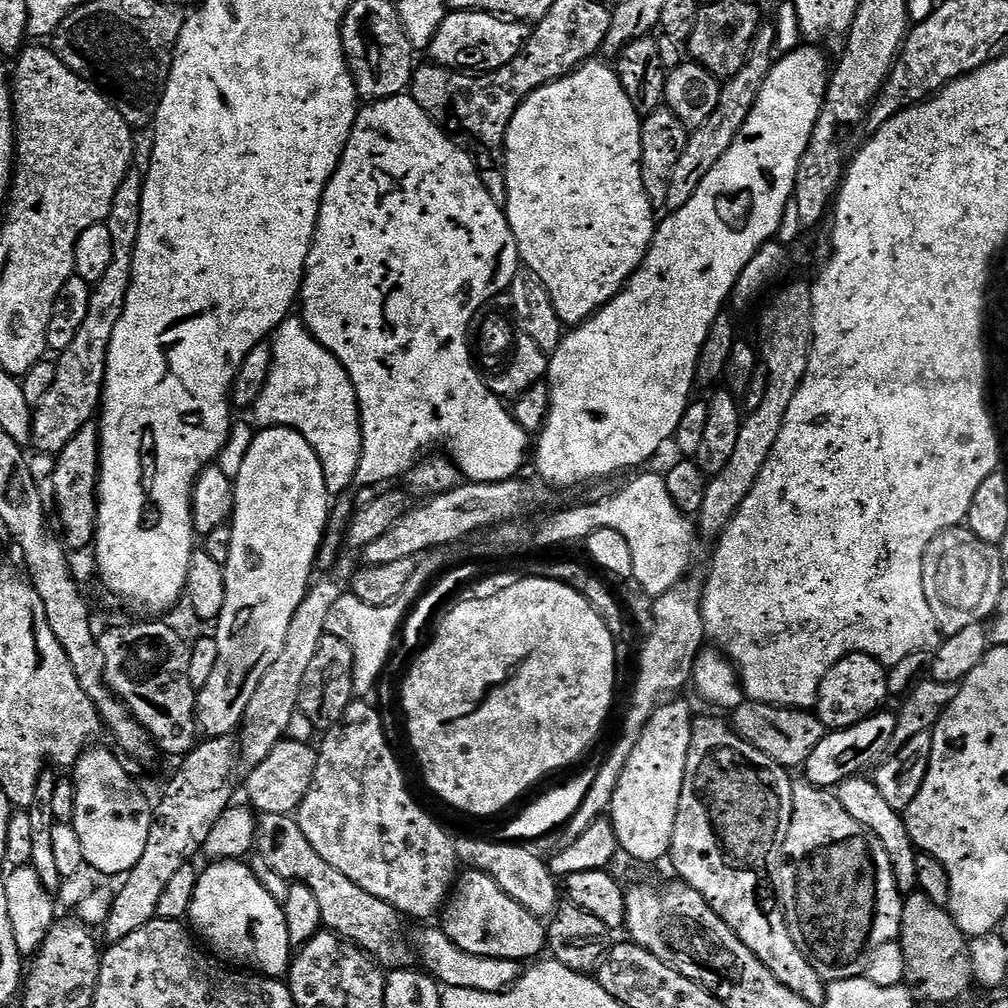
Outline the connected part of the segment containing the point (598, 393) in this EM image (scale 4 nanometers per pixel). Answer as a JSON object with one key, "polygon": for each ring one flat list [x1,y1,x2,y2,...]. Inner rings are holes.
{"polygon":[[804,47,808,48,796,48,793,52,786,53,781,60,779,57,773,63,770,74,764,79,762,90,754,102,754,110,750,110,750,118,746,118,738,138,734,138,730,150,726,150,726,154,722,154,722,158,718,158,714,170,710,170,710,174,706,174,706,178,702,178,702,186,698,186,698,190,694,190,690,202,686,202,686,206,675,209,668,214,672,216,666,217,665,220,663,217,657,223,656,233,652,235,652,247,649,248,646,258,640,263,638,271,625,284,624,289,606,307,598,309,584,323,575,325,565,335,558,350,551,353,546,373,546,383,550,390,548,421,545,422,543,430,538,433,537,440,540,441,537,444,535,441,534,444,536,468,540,471,541,478,539,477,539,479,545,485,548,483,553,484,556,488,576,488,579,484,586,483,587,480,600,480,603,476,612,476,615,472,626,471,627,468,637,467,636,469,639,469,644,466,639,466,639,464,646,463,667,440,669,443,675,437,678,422,682,422,682,414,694,396,692,388,694,389,696,384,698,354,702,350,702,342,706,342,706,334,710,334,710,326,714,322,714,318,718,318,722,314,723,308,720,307,735,293,738,278,742,274,742,270,746,270,750,258,754,258,754,254,758,254,761,246,769,243,775,237,772,235,779,230,780,223,784,220,784,211,787,208,789,211,790,205,793,203,792,191,798,178,800,159,802,154,806,154,806,146,810,142,810,134,818,122,818,114,824,105,824,95,830,79,830,60,828,64,827,58,816,49,819,47]]}

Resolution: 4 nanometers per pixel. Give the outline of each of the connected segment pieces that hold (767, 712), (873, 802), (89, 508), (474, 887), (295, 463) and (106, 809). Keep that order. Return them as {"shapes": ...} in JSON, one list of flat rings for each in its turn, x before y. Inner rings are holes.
{"shapes":[[[745,699,742,706,731,709,730,723,746,742,758,746,762,754,774,758,781,766,789,770,803,769,826,735,826,729,815,711,802,708,779,708,776,704,767,704,757,700]],[[864,774,852,776,836,785,834,791,842,802,846,814,850,814,850,818,862,822,862,826,866,826,866,830,873,832,878,838,878,842,882,842,886,854,890,854,890,866,894,870,894,882,900,893,911,894,917,891,916,883,918,882,918,849,916,843,910,838,910,834,906,830,903,815,898,810,894,810,894,806,888,805,886,798,882,798,882,793,878,791,875,779,868,777,867,780,866,777,867,775]],[[95,423,82,426,62,450,55,453,56,465,50,481,56,512,64,527,62,539,73,553,91,549,96,538,98,498,100,497,100,429]],[[468,870,459,877,443,909,443,916,444,932,470,954,528,962,539,957,539,952,543,953,546,948,546,928,541,917,530,914,518,902,514,902,514,898,507,896,498,882,484,872]],[[260,428,254,442,250,442,250,450,242,461,242,471,234,483,236,493,230,521,230,558,223,564,226,606,222,606,220,619,214,624,218,666,214,666,214,674,210,674,206,686,199,689,196,697,196,723,205,737,230,736,241,727,254,690,265,677,266,670,277,661,278,654,282,653,290,622,313,583,312,567,317,567,320,544,328,532,330,493,326,474,314,446,310,446,298,430]],[[95,747,85,750,74,765,74,827,82,841,82,854,86,864,108,876,127,874,136,865,138,858,142,858,142,850,146,850,146,838,150,838,153,805,150,800,148,804,143,790,132,781,131,774,124,769,125,761,111,747]]]}

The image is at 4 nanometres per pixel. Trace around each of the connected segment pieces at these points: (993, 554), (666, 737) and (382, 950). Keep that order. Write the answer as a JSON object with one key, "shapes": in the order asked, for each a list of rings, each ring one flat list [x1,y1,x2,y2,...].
{"shapes":[[[967,526,947,528,926,546,922,586,926,590,926,602,930,602,930,610,934,610,934,622,944,636,958,634,958,630,966,630,966,626,984,624,987,616,995,614,1004,584,1006,577,1002,574,999,547,982,542]],[[672,698,660,705,650,718,634,754,618,778,618,790,610,809,610,823,620,843,623,855,633,856,644,864,652,864,669,855,674,838,674,818,678,818,678,798,686,774,686,758,692,741,691,712,682,701]],[[263,814,258,820,258,854,266,858,266,866,274,870,283,880,310,886,314,898,318,898,318,906,322,906,322,922,327,931,335,932,349,944,373,957,377,964,388,970,404,970,414,960,414,948,404,941,404,928,400,925,401,913,390,906,382,898,374,898,374,894,366,894,362,886,350,882,346,874,338,874,310,841,302,834,302,826,295,815]]]}

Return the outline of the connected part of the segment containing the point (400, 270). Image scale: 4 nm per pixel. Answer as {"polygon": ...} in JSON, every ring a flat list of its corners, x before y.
{"polygon":[[411,94,391,96,385,100,373,100,365,103,356,113,356,121,344,143,344,153,335,174,324,191,320,203,320,213,316,223,316,238,304,267,304,283,300,285,299,303,304,303,302,319,312,337,319,342,346,370,350,382,356,391,356,404,360,408,360,433,362,450,355,478,352,480,353,491,372,488,375,484,384,484,387,480,407,477,413,466,420,463,425,455,431,453,441,444,453,464,460,469,465,481,502,482,521,475,520,467,524,459,530,456,529,433,518,426,506,407,505,401,492,389,484,385,484,378,476,370,470,347,470,329,480,313,480,309,490,300,507,293,514,282,514,274,522,266,520,251,514,234,508,225,505,209,494,198,480,177,477,161,441,125,435,124,431,116,414,102]]}

